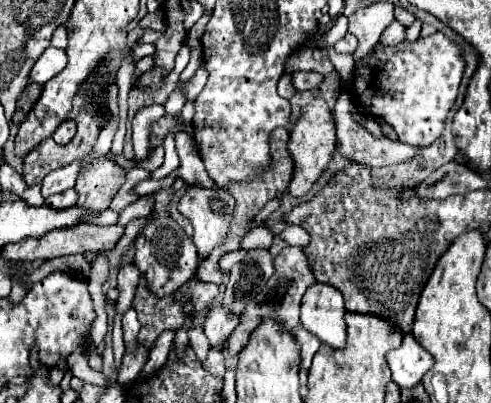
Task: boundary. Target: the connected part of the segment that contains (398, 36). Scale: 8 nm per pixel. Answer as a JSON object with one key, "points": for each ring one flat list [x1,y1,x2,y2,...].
{"points":[[395,20,395,22,381,34,379,44,381,44,381,46,397,46,397,44,403,42,403,40,405,40,405,26]]}

